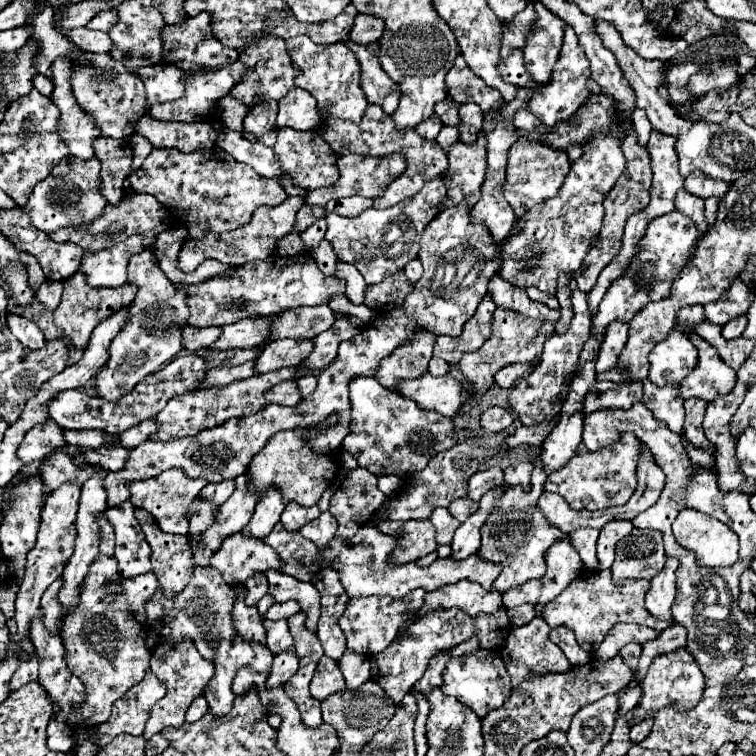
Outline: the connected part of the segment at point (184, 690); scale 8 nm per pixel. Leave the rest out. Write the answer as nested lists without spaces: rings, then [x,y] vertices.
[[[184,637],[178,643],[168,639],[168,643],[172,647],[170,651],[152,651],[152,659],[150,659],[150,669],[166,685],[166,695],[150,709],[150,717],[148,717],[146,729],[144,729],[144,737],[146,739],[150,739],[152,735],[160,733],[164,727],[180,727],[184,723],[186,709],[190,707],[194,697],[202,695],[204,687],[214,677],[214,663],[204,659],[198,653],[198,649],[196,649],[192,639]]]

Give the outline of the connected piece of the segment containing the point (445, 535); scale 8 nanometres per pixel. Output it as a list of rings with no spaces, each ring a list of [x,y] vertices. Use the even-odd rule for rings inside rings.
[[[442,507],[432,511],[430,521],[432,521],[434,529],[436,529],[436,543],[440,543],[440,545],[442,543],[452,543],[452,535],[458,529],[460,523],[452,515],[448,515],[448,511],[442,509]]]

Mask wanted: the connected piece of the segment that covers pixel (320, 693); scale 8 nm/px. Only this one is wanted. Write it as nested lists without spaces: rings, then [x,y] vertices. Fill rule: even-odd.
[[[322,657],[318,661],[318,667],[316,667],[316,673],[314,673],[314,679],[310,683],[310,695],[318,701],[326,699],[328,695],[332,693],[338,693],[344,689],[344,675],[338,667],[338,663],[330,657]]]

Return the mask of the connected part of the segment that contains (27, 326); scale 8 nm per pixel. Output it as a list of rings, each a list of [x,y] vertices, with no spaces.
[[[16,313],[7,314],[8,327],[12,329],[14,337],[28,349],[40,349],[44,345],[44,335],[42,331],[26,317],[16,315]]]

